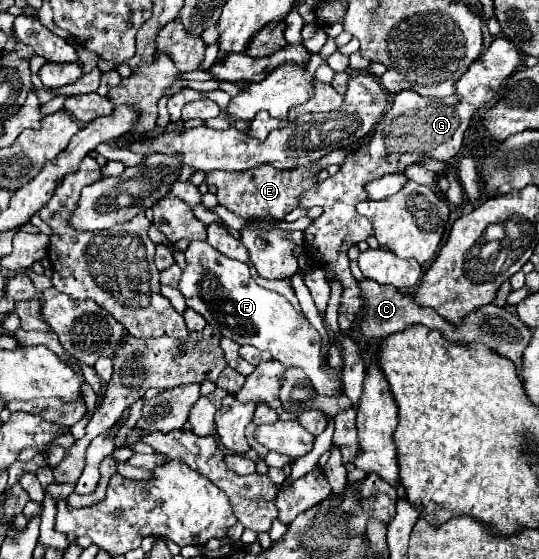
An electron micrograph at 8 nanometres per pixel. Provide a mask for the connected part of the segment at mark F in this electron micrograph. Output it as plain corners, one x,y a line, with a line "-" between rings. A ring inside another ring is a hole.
191,241
185,251
185,259
187,265
179,281
179,291
183,293
187,307
203,315
203,319
219,329
223,337
229,337
239,345
267,349
271,351
273,359
287,367
301,367
307,377
311,377
317,393
329,397
339,395
341,387
337,375
331,375
329,367
321,367
323,357
319,333
293,309
293,305
283,295
257,285
257,281
251,277
249,263
217,253
217,249
207,245
207,241

